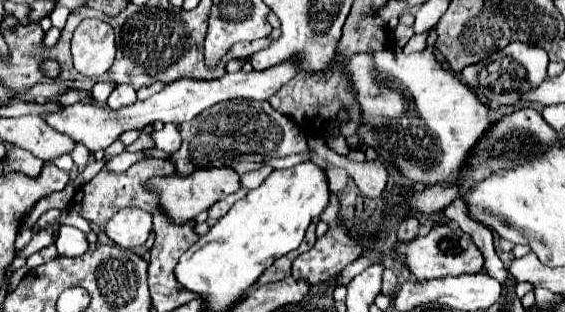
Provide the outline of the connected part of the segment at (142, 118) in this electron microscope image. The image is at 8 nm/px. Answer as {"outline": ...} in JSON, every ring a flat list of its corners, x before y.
{"outline":[[287,60,281,62,273,68,267,68,263,72,249,72,245,74,235,72,235,74,225,74,223,78,217,80,191,80,191,78,181,78,175,80,171,84,165,86,165,90,161,90,159,94,151,96,149,100,143,102,135,102,133,106,127,108,119,108,119,110,111,110,111,108,97,108,93,104,73,104,67,106,55,114,45,114,43,120,53,126,55,130,67,134,69,138,73,138,75,142,81,142,89,148,89,152,97,152,101,148,107,148,111,142,115,142,119,138,121,132,125,130,141,130,157,120,161,122,175,122,175,124,183,124,183,122,191,122,197,114,201,114,203,110,225,102,225,100,233,100,233,98,249,98,249,100,269,100,283,84,287,84,291,78,295,78,299,74,301,66,297,60]]}

